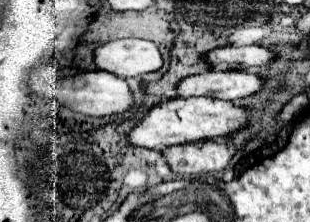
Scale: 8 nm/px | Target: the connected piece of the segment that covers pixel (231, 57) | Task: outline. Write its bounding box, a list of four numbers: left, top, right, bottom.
[203,45,273,69]

